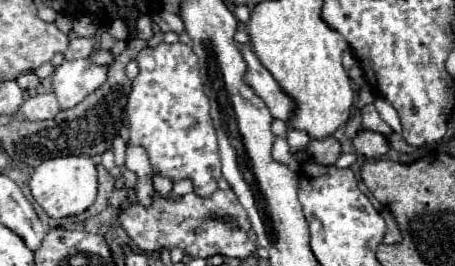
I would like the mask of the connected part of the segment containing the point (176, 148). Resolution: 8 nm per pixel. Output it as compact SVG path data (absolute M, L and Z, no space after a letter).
M158 44L138 54L140 72L132 82L126 112L130 116L130 144L144 146L150 156L152 170L172 182L190 178L198 196L210 196L220 176L220 152L210 120L208 96L198 76L198 58L190 46Z

